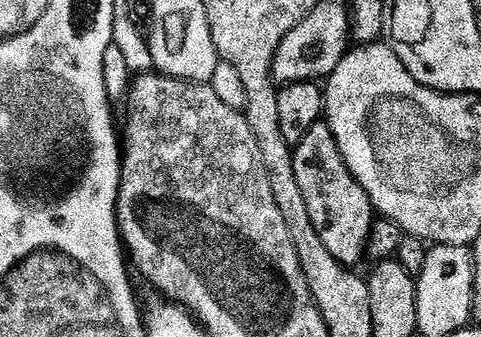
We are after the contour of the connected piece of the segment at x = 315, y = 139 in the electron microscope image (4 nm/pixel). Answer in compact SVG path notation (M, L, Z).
M318 123L300 137L293 149L293 166L295 167L295 183L299 183L299 191L303 195L303 203L307 203L307 215L311 215L311 223L323 241L323 247L331 251L335 260L346 267L356 266L356 261L366 256L366 245L375 222L375 210L364 185L353 178L343 155L337 146L335 135L327 123Z

